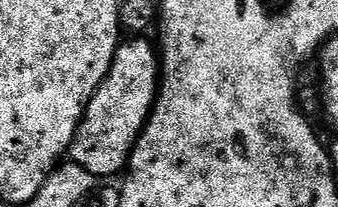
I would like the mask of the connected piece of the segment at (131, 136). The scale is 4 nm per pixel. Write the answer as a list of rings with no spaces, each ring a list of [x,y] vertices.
[[[126,39],[112,59],[108,75],[92,95],[68,150],[73,164],[84,167],[95,179],[110,177],[127,168],[138,136],[146,127],[160,88],[160,57],[146,39]]]

